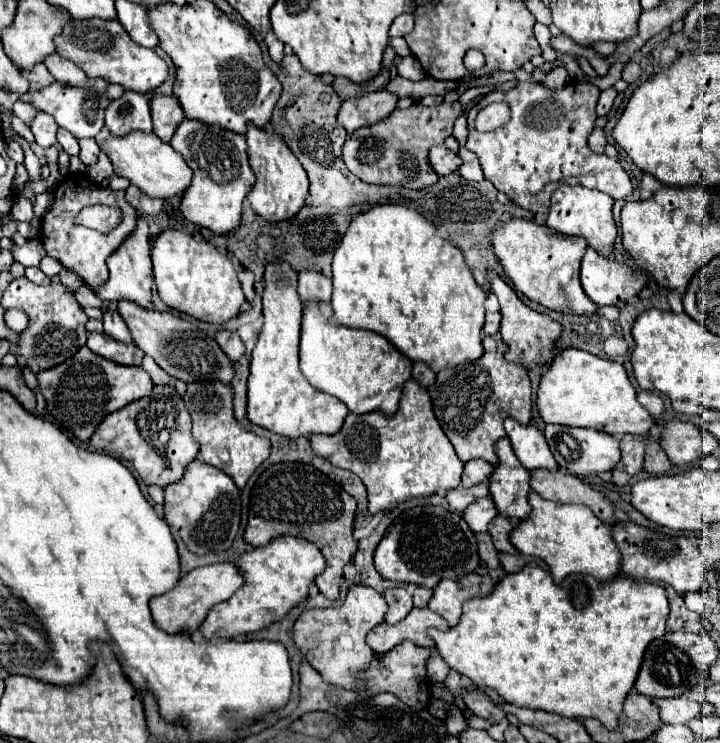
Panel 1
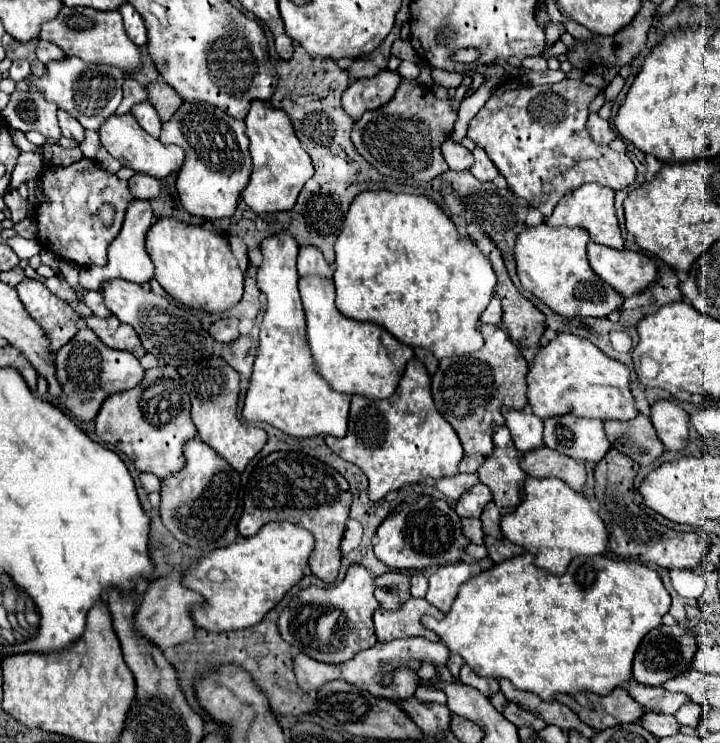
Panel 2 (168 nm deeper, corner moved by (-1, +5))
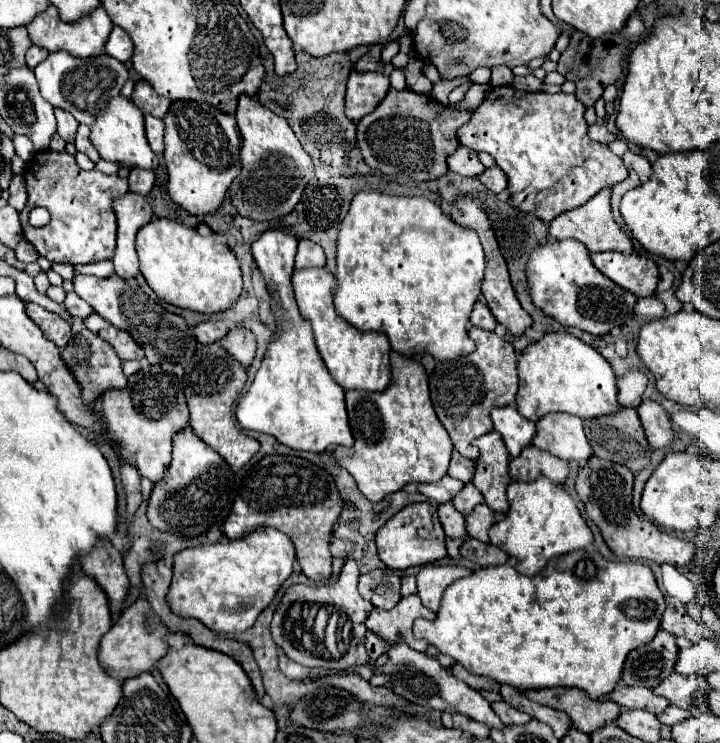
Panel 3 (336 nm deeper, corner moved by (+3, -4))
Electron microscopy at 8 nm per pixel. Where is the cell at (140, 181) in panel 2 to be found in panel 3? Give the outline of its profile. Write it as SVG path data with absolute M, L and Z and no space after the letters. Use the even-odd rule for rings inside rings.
M131 168L129 174L129 192L137 192L137 194L147 194L153 186L153 172L151 170L143 170L143 168Z

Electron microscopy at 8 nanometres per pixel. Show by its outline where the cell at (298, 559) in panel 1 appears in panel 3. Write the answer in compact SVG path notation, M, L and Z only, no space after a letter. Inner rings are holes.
M257 528L245 538L203 544L175 554L173 582L167 592L171 612L201 620L215 634L245 632L267 608L279 586L289 578L295 546L277 528Z

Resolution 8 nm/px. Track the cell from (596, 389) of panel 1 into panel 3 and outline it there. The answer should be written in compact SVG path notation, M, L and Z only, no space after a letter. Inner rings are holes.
M565 330L549 332L541 340L529 344L517 358L519 392L517 410L531 422L549 412L569 412L579 418L595 418L617 412L615 372L609 362L583 340Z

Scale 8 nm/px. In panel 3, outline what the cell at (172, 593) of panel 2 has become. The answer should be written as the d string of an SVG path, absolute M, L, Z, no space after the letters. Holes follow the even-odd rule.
M139 598L135 604L131 604L119 616L119 620L113 624L113 628L101 638L99 664L101 664L101 668L105 668L105 672L109 672L109 676L113 676L121 682L127 678L135 678L143 672L149 672L169 650L169 646L163 640L165 634L167 634L167 628L153 614L147 598Z

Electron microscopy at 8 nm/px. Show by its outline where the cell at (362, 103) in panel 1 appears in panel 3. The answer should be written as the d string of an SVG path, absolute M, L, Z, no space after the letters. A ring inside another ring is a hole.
M353 70L347 84L345 114L359 122L363 116L371 114L377 104L389 92L389 78L379 72L357 72Z

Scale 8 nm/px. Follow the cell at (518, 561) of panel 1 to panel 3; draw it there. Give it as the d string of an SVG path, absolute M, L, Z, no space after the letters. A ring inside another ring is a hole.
M469 538L461 546L461 556L471 560L471 562L477 562L479 566L495 566L495 564L507 562L507 554L501 548L497 548L493 544L473 540L473 538Z

